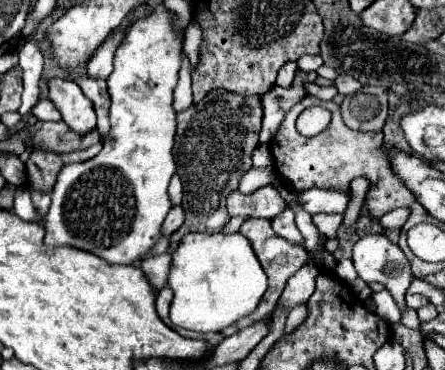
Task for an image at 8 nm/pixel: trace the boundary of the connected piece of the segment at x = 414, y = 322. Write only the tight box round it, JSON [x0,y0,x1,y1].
[400,308,428,339]

